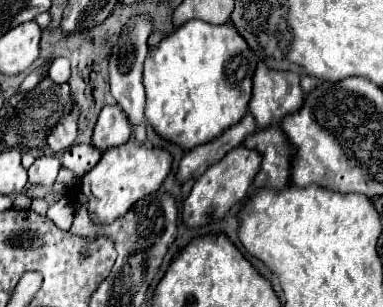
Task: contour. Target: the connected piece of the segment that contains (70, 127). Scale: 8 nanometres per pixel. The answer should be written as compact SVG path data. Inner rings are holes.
M74 103L72 113L66 115L62 121L58 121L56 131L52 131L48 135L48 147L54 153L62 153L74 145L74 141L78 137L78 117L80 117L80 105Z

